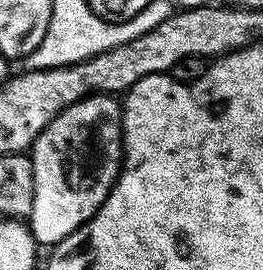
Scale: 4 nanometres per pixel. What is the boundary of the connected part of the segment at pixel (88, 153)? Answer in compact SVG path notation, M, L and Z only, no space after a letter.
M88 95L79 103L66 107L49 126L35 138L30 148L31 164L35 174L33 209L29 216L31 235L36 244L60 243L80 225L89 222L101 209L105 197L110 193L119 168L123 165L123 113L118 98L110 95Z

